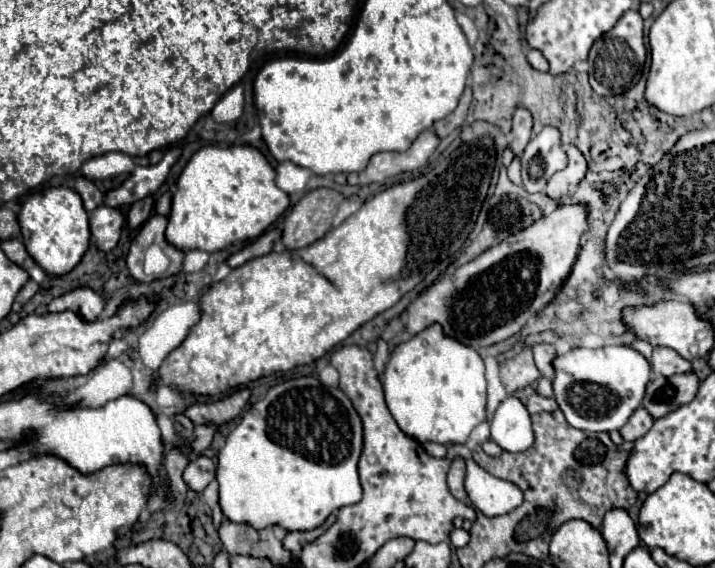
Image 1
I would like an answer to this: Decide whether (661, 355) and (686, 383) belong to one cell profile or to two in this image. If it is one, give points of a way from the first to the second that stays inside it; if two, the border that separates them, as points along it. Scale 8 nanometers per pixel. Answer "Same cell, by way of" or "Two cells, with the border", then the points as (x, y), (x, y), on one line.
Two cells, with the border (653, 372), (662, 374), (664, 377), (670, 378), (675, 374), (687, 373), (691, 371)

